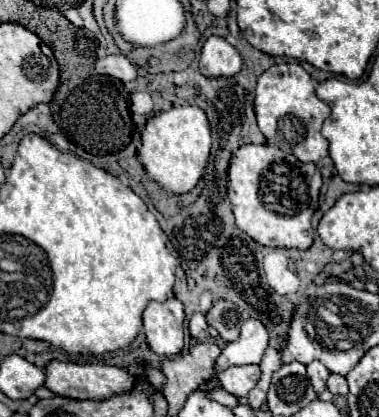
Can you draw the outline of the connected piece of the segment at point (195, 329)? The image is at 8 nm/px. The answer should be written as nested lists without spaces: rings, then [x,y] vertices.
[[[194,313],[190,319],[190,335],[198,341],[206,341],[208,339],[208,323],[204,313]]]

